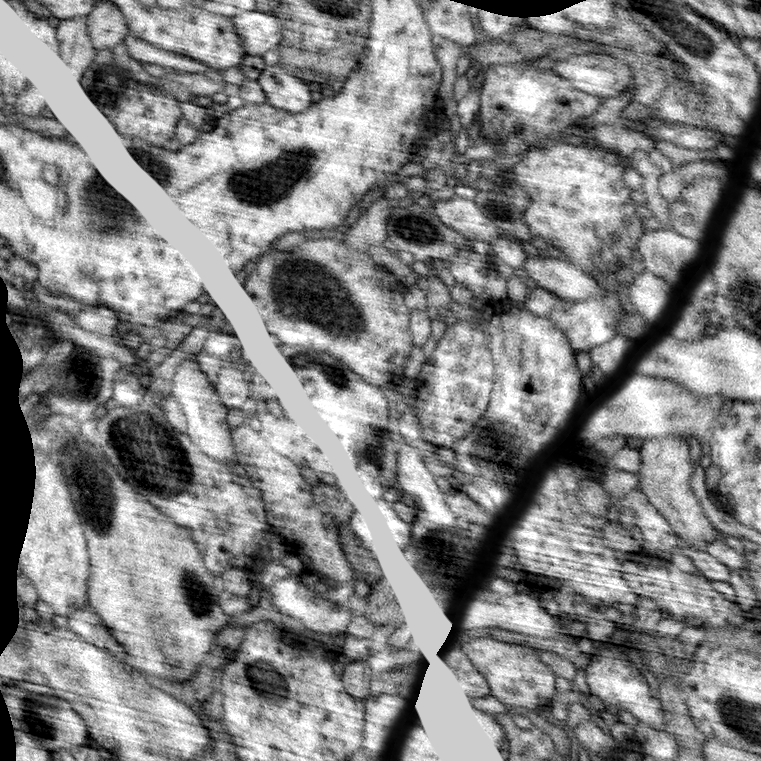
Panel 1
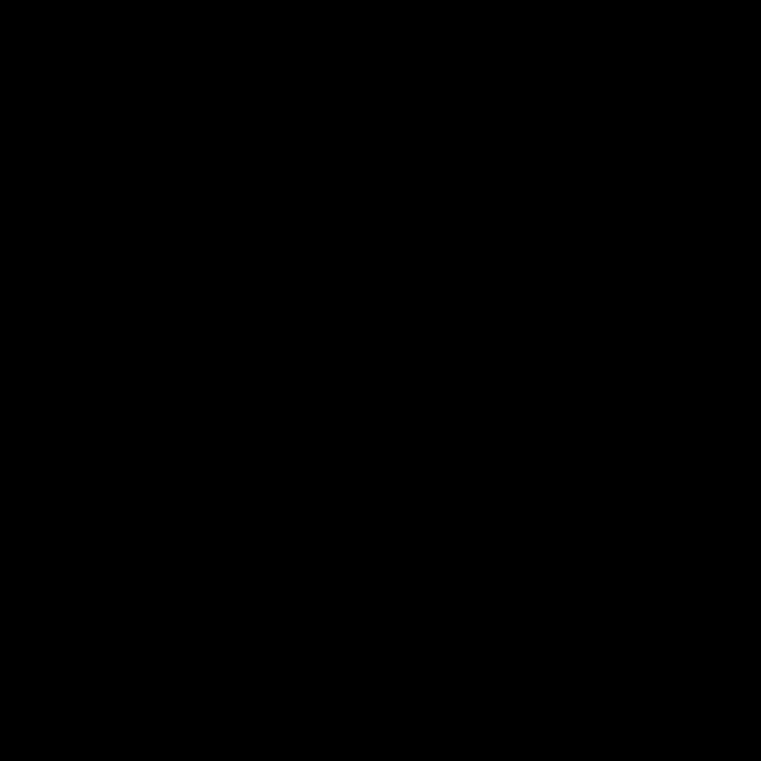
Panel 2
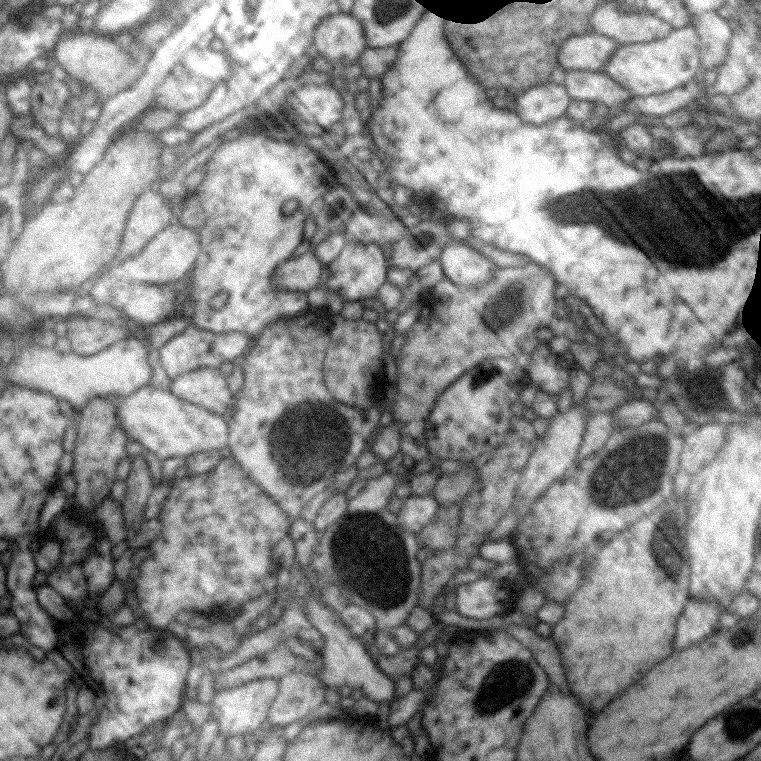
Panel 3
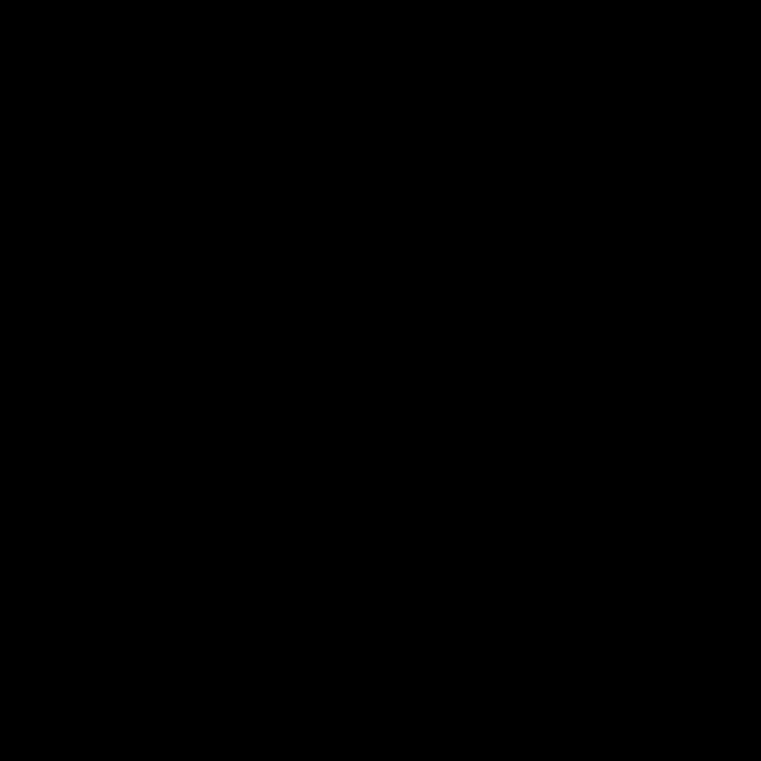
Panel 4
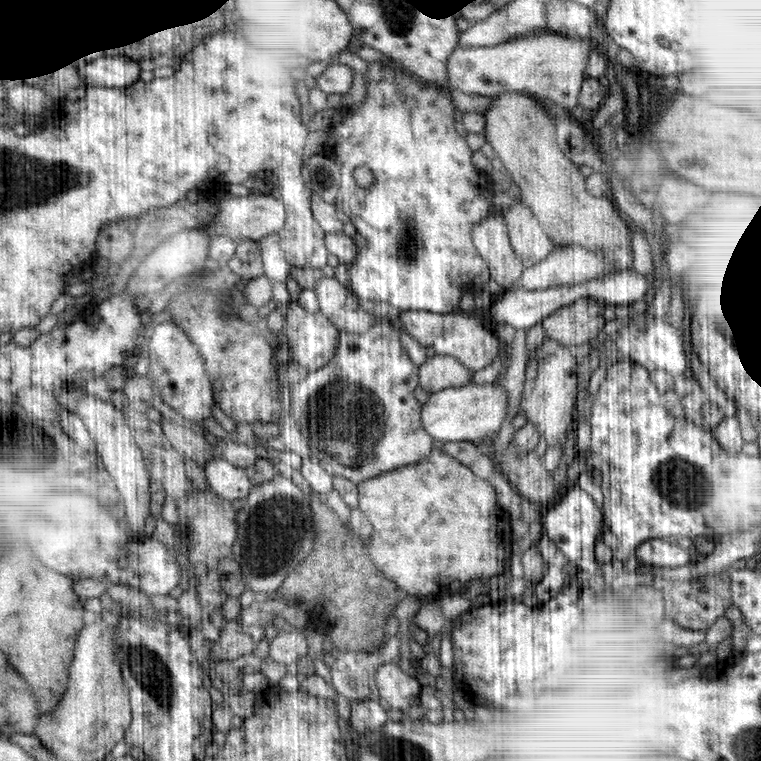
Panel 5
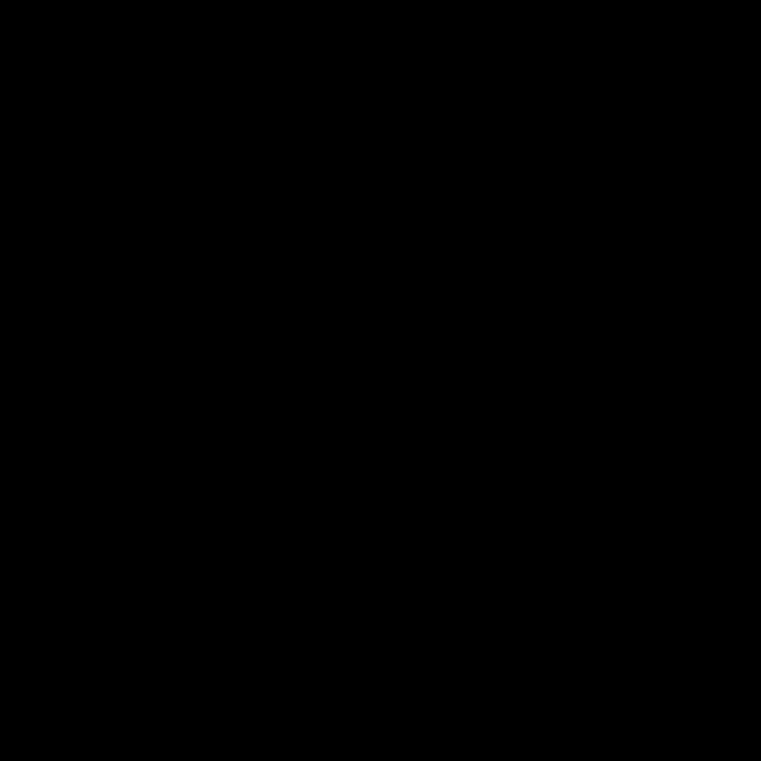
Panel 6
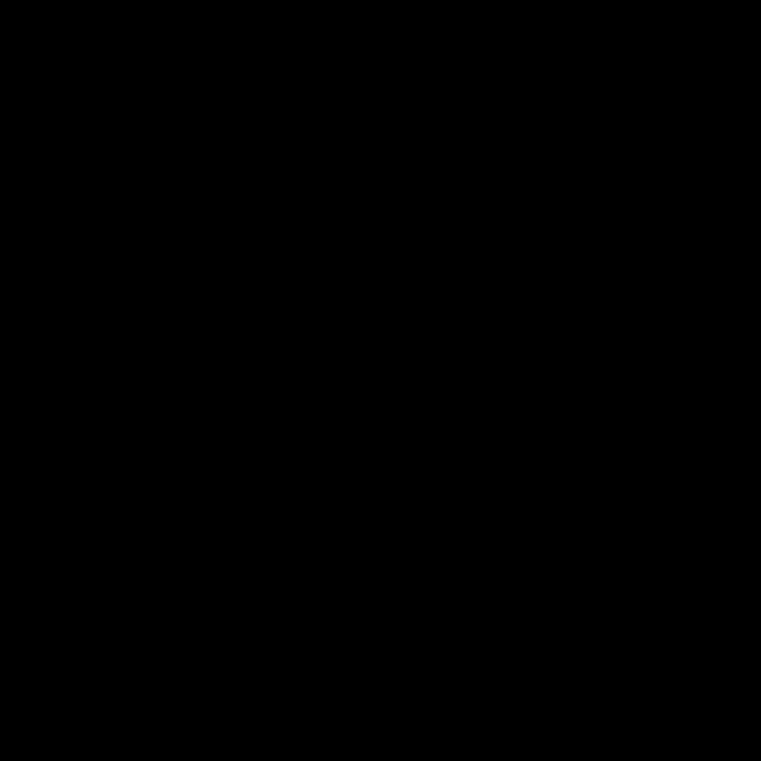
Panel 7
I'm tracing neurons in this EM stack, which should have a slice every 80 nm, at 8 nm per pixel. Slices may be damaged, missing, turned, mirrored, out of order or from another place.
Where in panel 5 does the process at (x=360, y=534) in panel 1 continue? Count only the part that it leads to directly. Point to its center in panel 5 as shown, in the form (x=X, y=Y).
(x=231, y=483)

